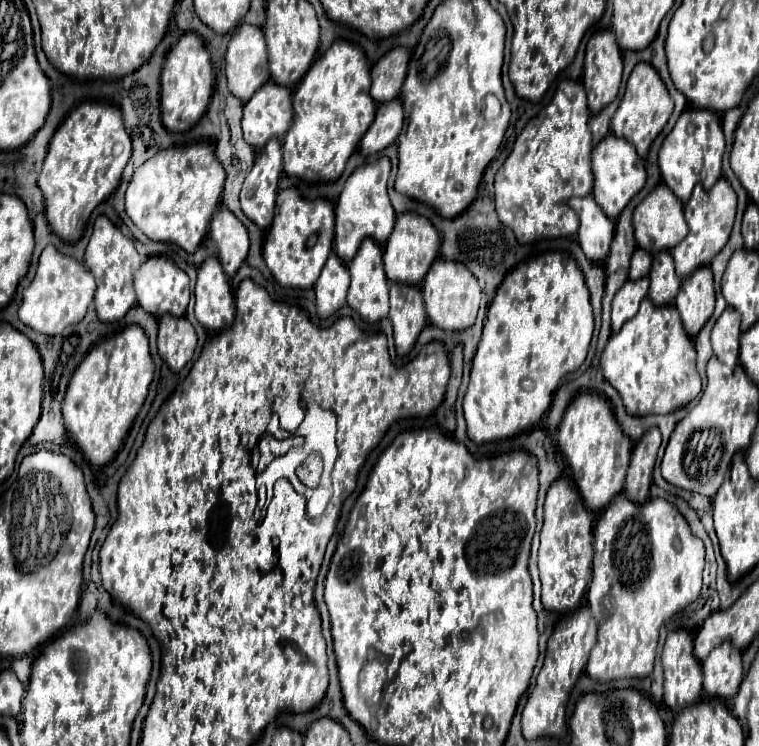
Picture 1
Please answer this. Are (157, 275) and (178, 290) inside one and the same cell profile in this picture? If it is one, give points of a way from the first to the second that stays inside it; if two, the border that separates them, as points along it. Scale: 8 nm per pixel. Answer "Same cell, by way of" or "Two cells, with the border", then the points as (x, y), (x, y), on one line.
Same cell, by way of (171, 294), (176, 291)

